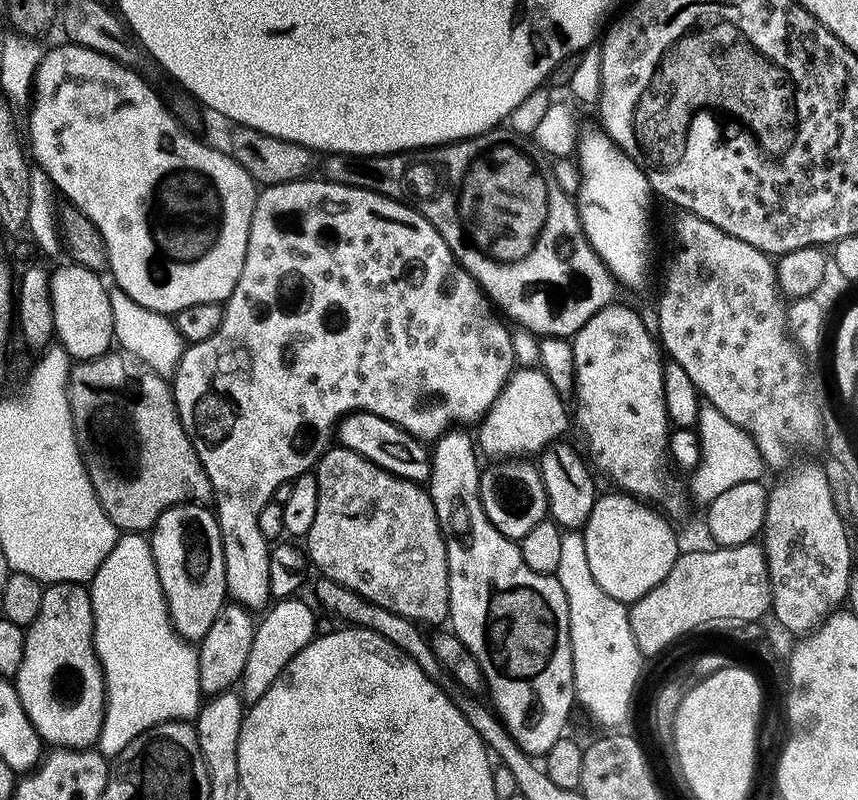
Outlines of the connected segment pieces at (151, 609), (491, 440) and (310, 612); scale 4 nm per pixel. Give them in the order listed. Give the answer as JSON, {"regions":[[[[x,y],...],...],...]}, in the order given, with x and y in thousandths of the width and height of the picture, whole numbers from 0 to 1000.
{"regions":[[[[146,665],[136,674],[128,693],[114,708],[105,726],[110,803],[117,836],[121,839],[121,901],[114,926],[114,939],[124,948],[133,948],[161,918],[195,900],[223,901],[232,890],[235,866],[231,853],[231,818],[228,810],[200,784],[196,754],[189,730],[184,728],[184,708],[179,703],[177,676],[161,665]]],[[[606,460],[598,464],[592,481],[580,493],[573,505],[573,514],[568,521],[566,531],[557,545],[561,561],[575,565],[578,573],[606,573],[611,565],[628,566],[657,540],[664,520],[657,516],[659,501],[648,490],[636,465],[624,460]]],[[[326,748],[321,751],[302,771],[296,793],[296,804],[291,806],[291,818],[287,821],[287,838],[282,838],[282,848],[277,864],[286,879],[293,883],[319,858],[319,848],[333,838],[333,833],[369,794],[368,770],[362,755],[350,748]]]]}

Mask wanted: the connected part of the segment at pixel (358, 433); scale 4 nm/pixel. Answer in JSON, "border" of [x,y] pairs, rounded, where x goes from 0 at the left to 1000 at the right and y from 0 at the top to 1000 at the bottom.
{"border":[[[411,515],[395,526],[394,545],[395,540],[395,554],[400,559],[427,571],[432,580],[441,581],[442,585],[456,590],[459,595],[467,595],[471,600],[494,603],[503,591],[503,573],[495,551],[485,549],[471,535],[465,535],[459,528],[441,518]]]}

